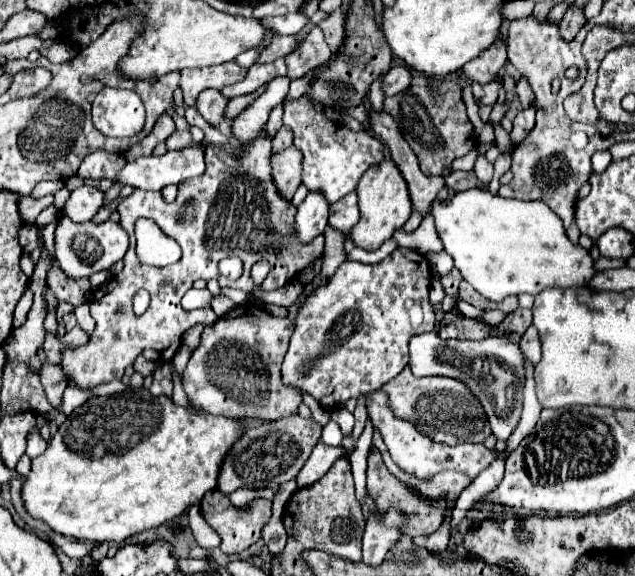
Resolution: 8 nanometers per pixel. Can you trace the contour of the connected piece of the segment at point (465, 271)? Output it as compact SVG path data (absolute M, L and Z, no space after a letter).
M467 189L455 193L449 201L435 199L431 215L445 251L453 257L463 279L485 299L503 301L507 295L537 295L547 287L583 287L595 275L593 259L581 245L573 245L559 217L543 201L517 201L491 195L487 189Z

